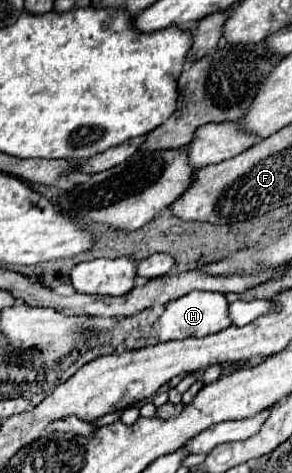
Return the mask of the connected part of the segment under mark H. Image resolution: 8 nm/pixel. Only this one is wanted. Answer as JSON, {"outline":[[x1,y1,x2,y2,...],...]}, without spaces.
{"outline":[[191,291,189,295,183,295,175,301,171,301,165,307,165,313,159,317,159,341,175,341,175,339,187,339,187,337,205,337,211,333,217,333,231,325,229,313,227,313,227,299,223,293,213,291]]}

